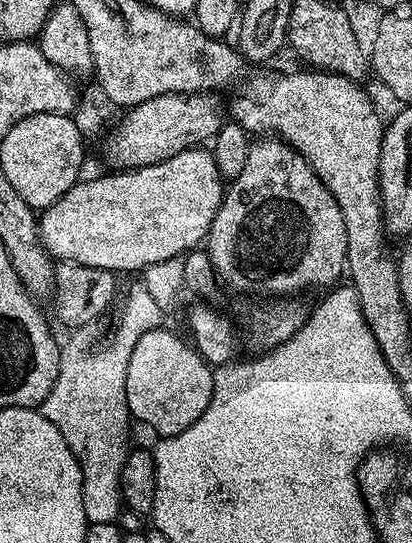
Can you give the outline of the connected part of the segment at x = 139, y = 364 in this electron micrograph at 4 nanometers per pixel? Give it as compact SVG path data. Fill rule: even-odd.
M151 328L136 340L126 377L126 403L131 415L151 426L158 436L184 432L208 406L214 387L214 370L210 363L185 337L177 338L166 329Z

